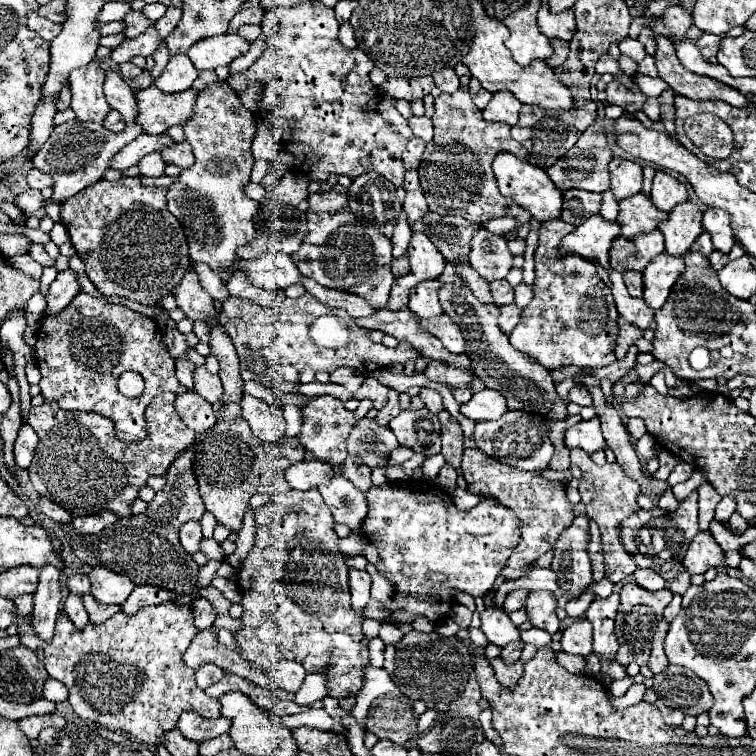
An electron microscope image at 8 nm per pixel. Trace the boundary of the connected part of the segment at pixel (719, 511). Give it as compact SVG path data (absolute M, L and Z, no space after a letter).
M722 497L715 509L714 521L718 521L718 523L726 522L735 511L736 501L734 501L734 497Z

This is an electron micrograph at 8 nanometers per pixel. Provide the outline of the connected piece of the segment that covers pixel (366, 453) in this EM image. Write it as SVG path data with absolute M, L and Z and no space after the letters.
M366 419L358 421L350 431L350 437L346 441L348 455L360 459L370 469L386 465L390 453L394 449L400 449L394 433L390 431L390 427L378 427L378 431L370 431L368 427L364 427L364 423Z

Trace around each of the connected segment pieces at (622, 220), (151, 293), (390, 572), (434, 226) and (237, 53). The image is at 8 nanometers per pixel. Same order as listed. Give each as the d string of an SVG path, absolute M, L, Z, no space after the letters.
M638 193L632 195L628 199L620 201L620 215L618 215L618 223L622 225L622 237L634 237L636 233L642 231L652 231L656 229L662 221L666 221L668 213L660 211L652 197L648 197L646 193Z
M124 177L118 181L102 179L88 185L82 193L68 197L60 205L60 221L64 221L70 241L86 265L90 281L106 297L118 295L142 305L158 305L162 297L170 295L180 285L190 269L186 235L178 219L166 209L166 189L146 187L140 177Z
M428 481L410 483L406 487L372 487L368 493L368 507L370 511L362 525L362 531L368 537L368 541L378 549L380 563L376 569L392 581L396 597L422 595L438 597L436 601L448 601L454 589L470 593L474 597L482 597L488 589L492 589L494 579L506 567L512 549L520 541L518 517L512 509L484 499L468 511L460 511L444 489Z
M426 213L422 221L426 223L424 233L446 257L446 261L460 261L462 257L468 257L474 233L484 227L470 223L464 217L452 217L452 215L442 217L434 213Z
M226 33L218 37L208 37L194 43L188 49L188 57L192 59L198 71L216 69L220 65L230 65L234 59L242 57L250 49L250 43L238 33Z

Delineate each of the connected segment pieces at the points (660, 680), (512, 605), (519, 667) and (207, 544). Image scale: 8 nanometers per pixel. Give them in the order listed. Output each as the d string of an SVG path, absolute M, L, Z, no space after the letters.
M668 665L662 673L652 677L656 695L668 707L678 707L686 715L700 715L712 707L712 695L706 683L690 669Z
M515 589L504 601L504 609L508 612L513 612L521 609L526 604L528 591L525 589Z
M502 657L490 659L490 667L494 669L498 681L500 681L504 687L508 687L508 689L514 689L514 687L516 687L516 683L518 683L518 679L522 677L522 671L524 671L522 661L516 661L516 663L508 665Z
M202 539L202 545L200 545L200 553L204 553L208 559L212 559L212 561L222 561L222 559L226 559L226 555L224 555L224 551L222 551L222 547L214 541L214 539Z

